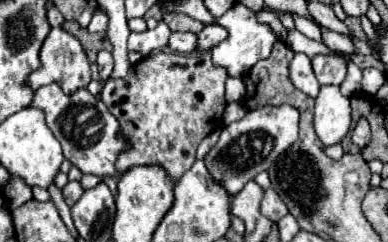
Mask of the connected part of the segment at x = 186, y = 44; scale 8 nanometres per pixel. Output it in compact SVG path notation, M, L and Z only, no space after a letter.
M171 32L167 44L173 52L179 52L179 54L193 52L197 44L197 36L193 32Z

